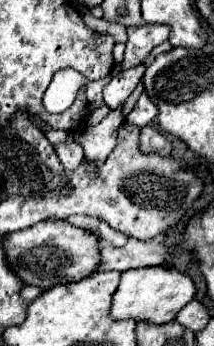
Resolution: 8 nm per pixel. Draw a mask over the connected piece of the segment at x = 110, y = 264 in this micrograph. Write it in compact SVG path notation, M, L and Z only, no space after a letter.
M126 236L128 242L122 248L102 248L100 250L100 266L98 270L130 270L130 268L142 268L142 266L158 266L166 260L166 246L160 238L154 238L152 242L142 242L138 238Z

